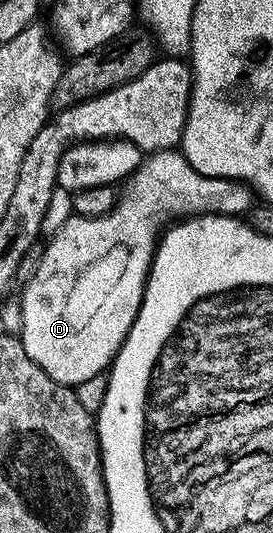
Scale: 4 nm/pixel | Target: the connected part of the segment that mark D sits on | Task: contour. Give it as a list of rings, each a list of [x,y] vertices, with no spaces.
[[[176,148],[149,153],[141,161],[140,167],[133,172],[131,178],[123,183],[122,189],[124,191],[120,190],[118,197],[115,199],[114,204],[116,204],[116,207],[109,214],[96,214],[91,218],[88,212],[73,213],[72,217],[62,224],[62,228],[47,239],[48,247],[41,252],[40,263],[37,264],[36,271],[32,274],[32,279],[24,286],[24,299],[20,302],[20,330],[18,329],[20,343],[26,348],[26,356],[30,356],[30,360],[34,360],[51,378],[58,380],[63,386],[73,388],[81,386],[86,380],[90,380],[99,374],[104,374],[111,367],[113,358],[122,348],[122,344],[126,340],[126,336],[140,311],[140,302],[144,298],[144,286],[148,283],[148,271],[152,268],[152,255],[156,253],[158,239],[161,237],[166,224],[171,223],[173,220],[183,219],[185,216],[199,216],[201,214],[244,216],[254,206],[254,201],[252,202],[254,190],[248,183],[241,182],[239,178],[215,178],[214,176],[200,174],[189,162],[187,155]]]

